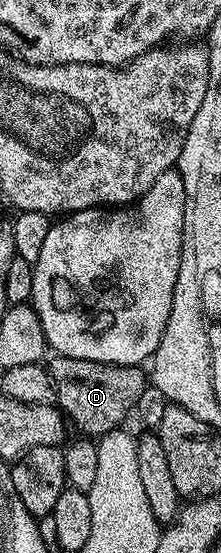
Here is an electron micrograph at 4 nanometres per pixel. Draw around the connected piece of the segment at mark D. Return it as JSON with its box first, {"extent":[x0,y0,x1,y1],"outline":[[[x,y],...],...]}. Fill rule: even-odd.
{"extent":[45,355,149,439],"outline":[[[55,355],[46,362],[45,368],[51,377],[54,400],[64,418],[83,432],[80,434],[91,439],[98,439],[104,433],[120,428],[123,420],[130,415],[131,408],[149,389],[148,374],[137,365],[102,365],[89,359]]]}

